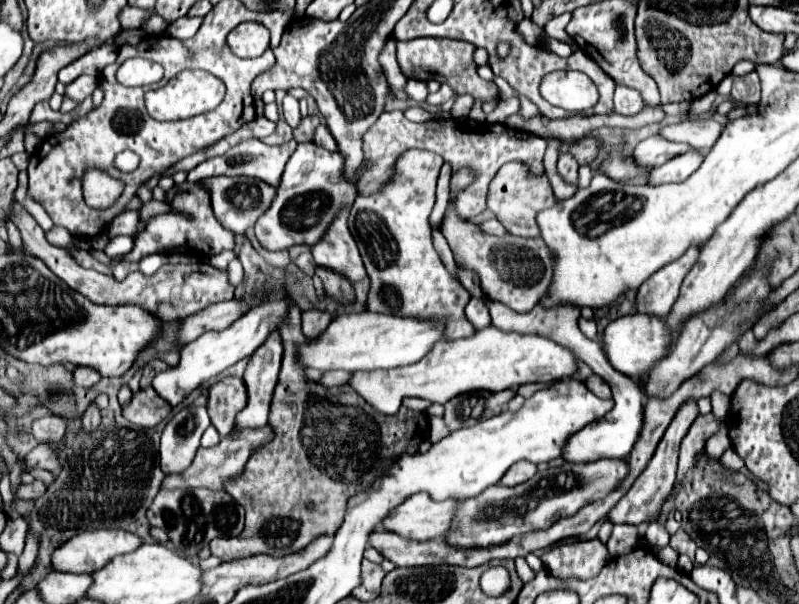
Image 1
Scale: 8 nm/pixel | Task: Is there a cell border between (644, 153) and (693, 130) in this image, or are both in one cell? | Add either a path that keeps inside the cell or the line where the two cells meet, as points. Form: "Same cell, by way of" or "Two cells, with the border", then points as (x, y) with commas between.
Two cells, with the border (658, 132), (669, 141), (690, 145), (692, 147), (692, 150)

